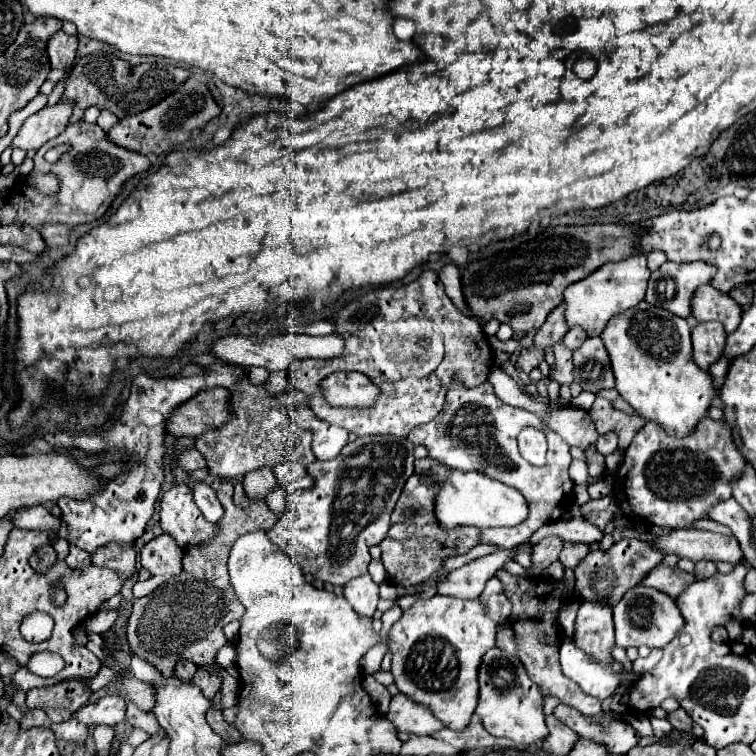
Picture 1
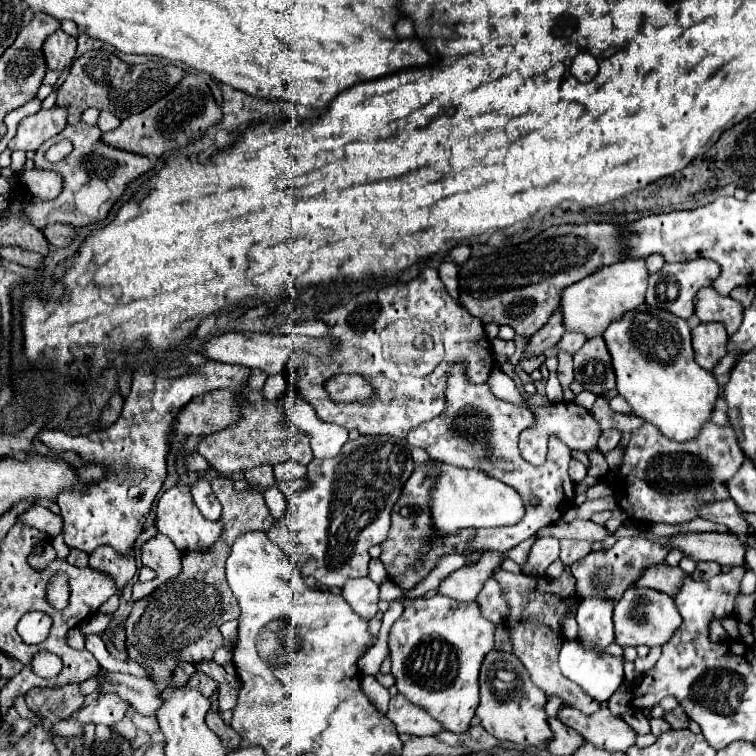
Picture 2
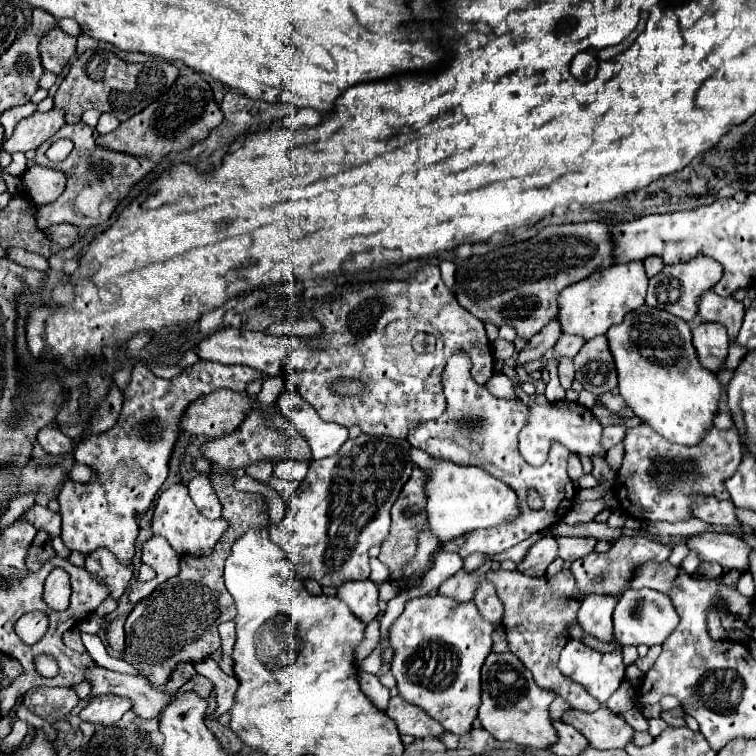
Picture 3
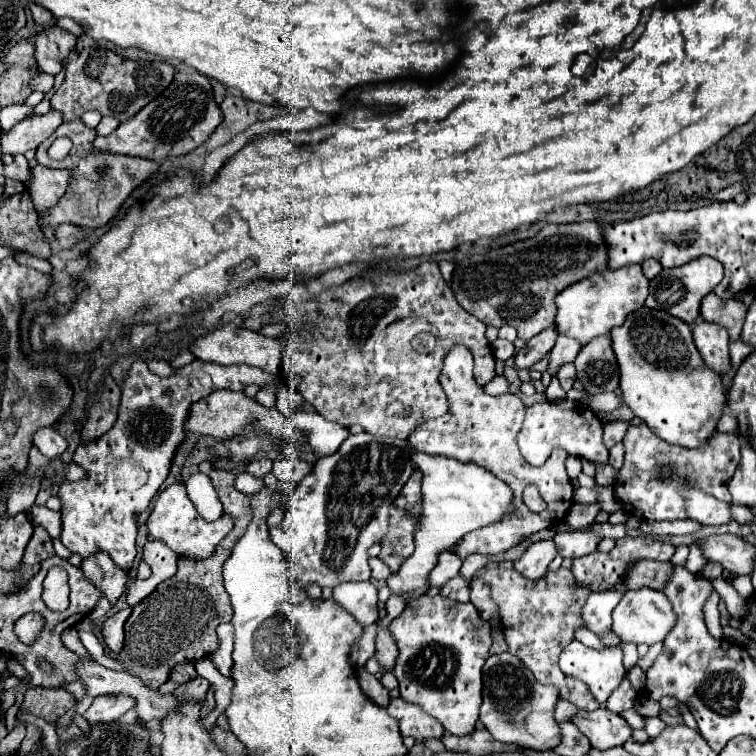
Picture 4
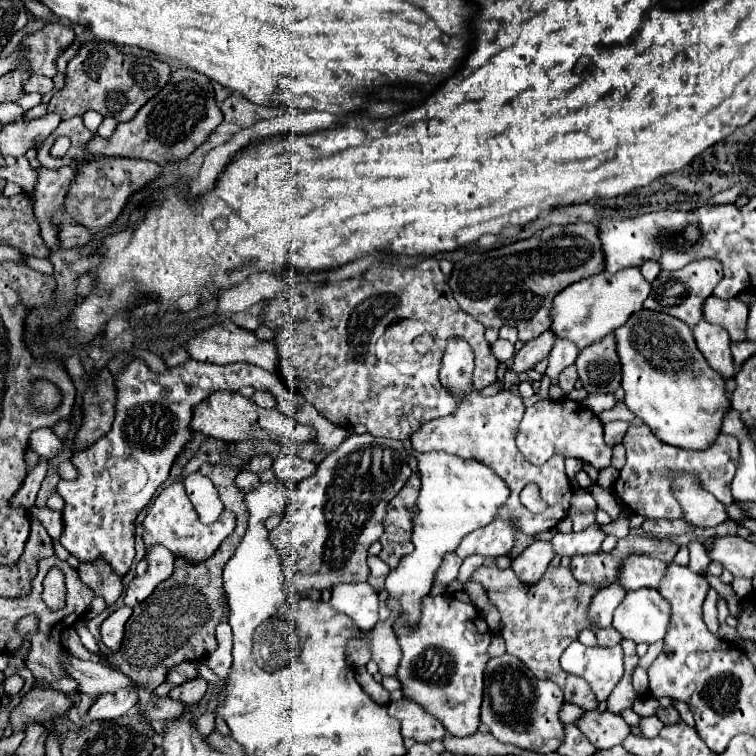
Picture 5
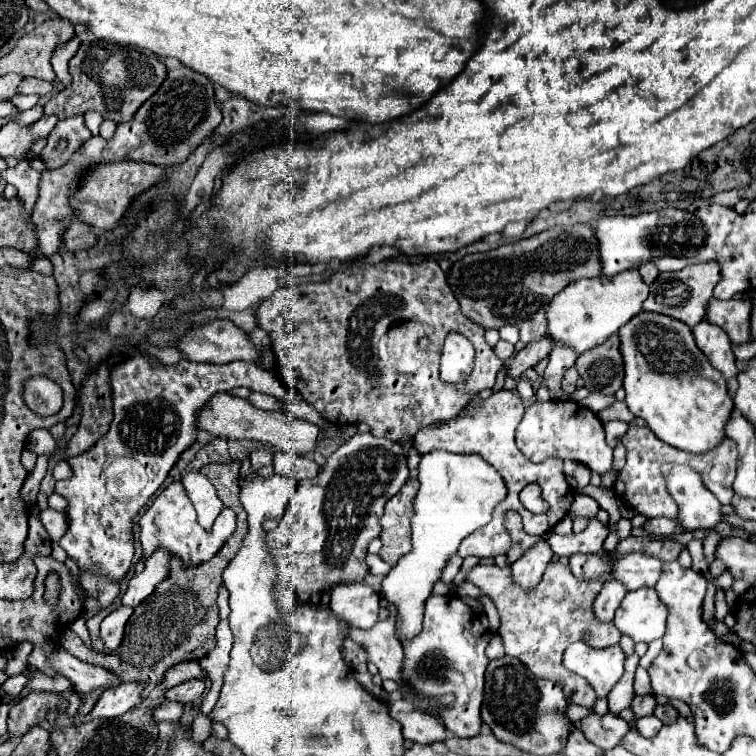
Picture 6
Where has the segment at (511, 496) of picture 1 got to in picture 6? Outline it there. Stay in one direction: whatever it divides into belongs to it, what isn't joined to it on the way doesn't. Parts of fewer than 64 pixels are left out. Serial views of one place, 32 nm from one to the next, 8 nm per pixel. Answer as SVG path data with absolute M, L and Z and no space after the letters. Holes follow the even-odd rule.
M440 450L422 454L418 480L420 490L414 500L412 516L412 552L402 556L382 582L382 596L398 608L396 636L400 640L412 638L420 632L424 600L430 596L434 582L440 578L448 556L456 554L456 548L468 534L492 520L494 508L508 494L500 474L480 456L460 456Z

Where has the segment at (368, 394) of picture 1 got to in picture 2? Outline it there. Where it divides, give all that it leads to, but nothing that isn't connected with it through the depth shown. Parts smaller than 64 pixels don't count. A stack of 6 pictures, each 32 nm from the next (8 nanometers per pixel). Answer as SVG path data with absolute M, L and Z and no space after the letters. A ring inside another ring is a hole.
M338 374L324 384L328 396L336 404L368 404L374 396L374 388L360 374Z

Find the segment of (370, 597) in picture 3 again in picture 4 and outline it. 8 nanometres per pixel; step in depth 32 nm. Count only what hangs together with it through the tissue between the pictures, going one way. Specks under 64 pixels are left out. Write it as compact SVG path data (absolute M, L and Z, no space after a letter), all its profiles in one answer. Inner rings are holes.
M346 582L334 588L334 600L342 604L362 626L378 620L376 586L372 582Z

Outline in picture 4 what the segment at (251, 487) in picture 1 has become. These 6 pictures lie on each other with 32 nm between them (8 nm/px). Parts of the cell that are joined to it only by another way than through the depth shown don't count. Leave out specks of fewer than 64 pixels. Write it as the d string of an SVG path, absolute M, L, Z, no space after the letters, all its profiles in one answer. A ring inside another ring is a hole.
M264 458L264 460L254 460L252 464L246 466L246 472L252 474L252 476L256 476L256 478L264 478L266 474L272 472L272 460L268 460L268 458Z

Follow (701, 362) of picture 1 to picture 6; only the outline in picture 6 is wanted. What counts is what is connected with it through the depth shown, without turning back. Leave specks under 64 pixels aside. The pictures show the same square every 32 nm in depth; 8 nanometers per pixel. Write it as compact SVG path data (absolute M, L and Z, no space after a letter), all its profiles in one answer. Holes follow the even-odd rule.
M706 320L696 324L696 328L692 328L692 332L694 332L698 348L710 360L710 364L716 370L720 370L726 380L734 378L738 374L738 370L734 364L734 354L732 354L732 344L730 344L728 334L720 326L710 324Z

